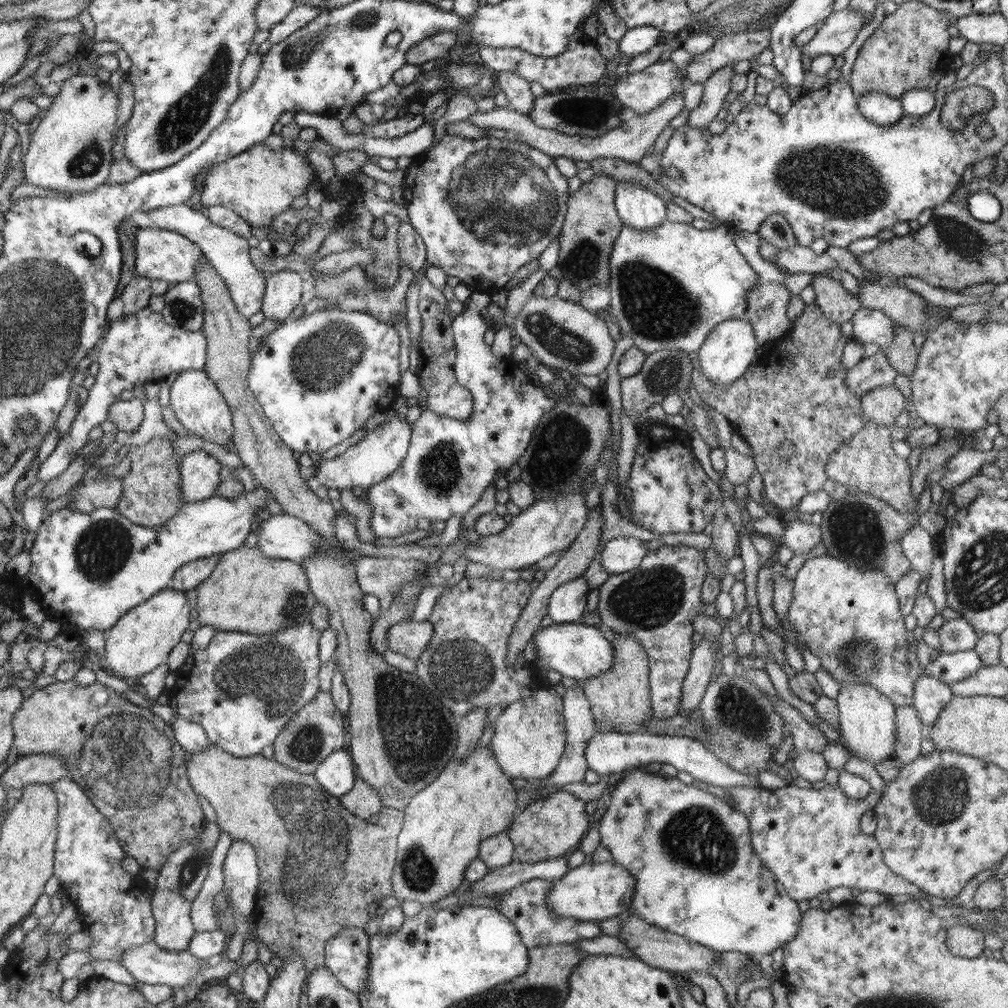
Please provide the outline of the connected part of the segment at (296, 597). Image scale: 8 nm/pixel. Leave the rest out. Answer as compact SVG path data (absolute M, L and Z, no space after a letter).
M244 544L234 550L220 553L220 560L212 574L195 588L197 607L196 617L200 626L212 626L216 632L240 632L254 635L272 635L286 628L302 626L309 622L316 597L307 584L304 568L298 563L278 558L266 558L258 546Z

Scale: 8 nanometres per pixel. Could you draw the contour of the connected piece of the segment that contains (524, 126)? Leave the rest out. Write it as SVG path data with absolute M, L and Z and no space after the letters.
M684 92L670 96L668 100L664 100L658 108L654 108L652 112L646 114L633 114L629 120L626 120L622 126L598 136L598 138L590 138L588 136L567 135L554 129L540 127L532 121L529 115L523 115L516 112L509 106L494 107L489 112L482 112L479 109L467 118L467 121L478 128L498 128L498 130L506 130L513 139L529 144L536 150L541 150L543 154L548 154L552 158L563 157L570 158L574 161L582 161L592 163L600 158L612 158L627 161L630 163L640 163L650 148L654 146L659 134L670 124L670 120L674 118L684 106Z

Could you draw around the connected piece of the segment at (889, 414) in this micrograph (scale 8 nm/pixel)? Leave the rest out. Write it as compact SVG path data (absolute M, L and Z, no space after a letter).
M894 385L876 388L861 399L862 421L890 428L903 420L905 401Z

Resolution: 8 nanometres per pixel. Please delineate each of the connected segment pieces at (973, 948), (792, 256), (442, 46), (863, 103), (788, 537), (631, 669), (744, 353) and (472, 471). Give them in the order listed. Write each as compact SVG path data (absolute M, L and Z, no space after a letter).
M951 924L946 930L946 946L954 956L976 958L982 956L985 933L964 925Z
M796 245L788 249L780 249L774 264L788 274L807 272L825 273L830 268L836 268L838 262L831 258L826 251L820 255L816 255L809 246Z
M438 32L406 50L406 62L408 64L423 65L425 62L434 59L442 59L443 56L449 57L448 51L458 44L456 33Z
M876 90L858 96L857 105L860 112L878 126L892 126L900 116L904 116L900 99Z
M798 517L784 526L784 544L794 550L795 554L810 552L812 548L818 546L822 542L821 528L813 525L808 518Z
M607 632L607 638L614 645L612 668L600 676L586 678L581 682L581 688L588 699L596 728L602 734L646 732L645 729L652 718L647 654L634 638L622 637L610 632Z
M736 318L720 322L710 334L707 334L706 340L698 350L702 373L712 385L730 385L737 382L738 378L742 378L749 370L759 347L752 325L746 320Z
M473 291L466 311L453 315L451 320L452 336L457 349L455 376L458 383L473 394L473 414L466 421L458 421L456 418L446 417L446 414L436 414L434 410L422 409L422 415L414 422L412 439L400 466L385 481L366 490L369 499L366 503L372 511L370 528L377 538L396 538L414 532L420 518L427 517L432 522L442 522L456 514L465 515L496 478L496 471L499 468L508 470L514 462L518 462L526 445L530 443L538 422L556 404L534 380L524 378L522 372L520 382L513 382L512 362L506 360L501 363L491 352L491 346L484 342L484 334L491 327L484 316L485 307L491 303L490 297L491 294L486 292Z

